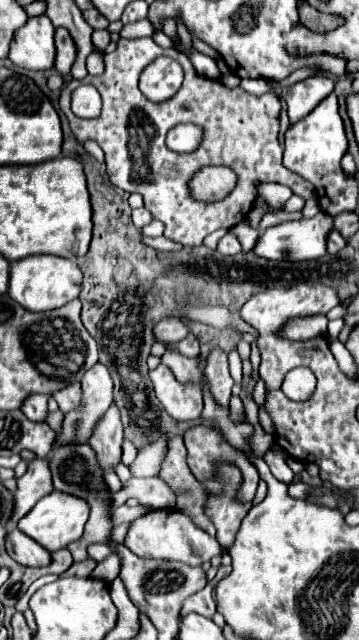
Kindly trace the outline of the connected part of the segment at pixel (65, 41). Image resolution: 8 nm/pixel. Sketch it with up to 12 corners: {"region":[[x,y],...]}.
{"region":[[57,28],[55,68],[69,74],[77,56],[67,28]]}

